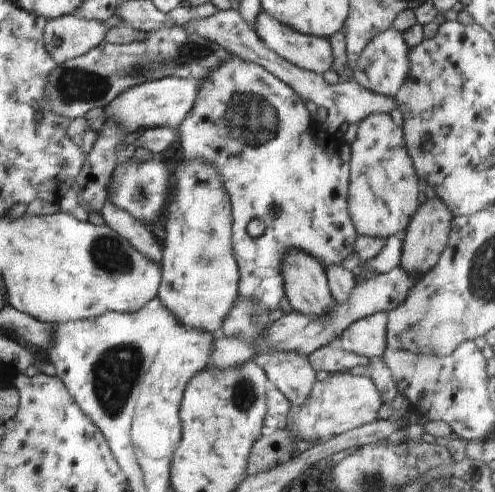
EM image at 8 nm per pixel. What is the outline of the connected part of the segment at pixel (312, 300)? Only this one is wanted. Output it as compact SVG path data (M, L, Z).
M288 249L283 256L281 273L286 298L293 310L309 317L332 313L336 301L332 298L323 264L304 251Z

